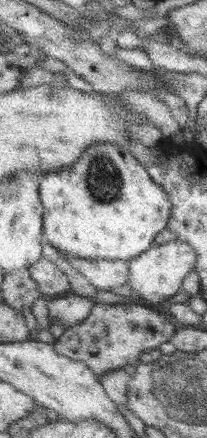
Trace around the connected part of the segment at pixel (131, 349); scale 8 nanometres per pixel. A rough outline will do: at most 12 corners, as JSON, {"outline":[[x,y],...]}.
{"outline":[[144,302],[99,304],[59,338],[103,382],[134,371],[177,324]]}

